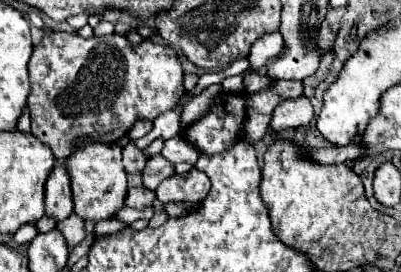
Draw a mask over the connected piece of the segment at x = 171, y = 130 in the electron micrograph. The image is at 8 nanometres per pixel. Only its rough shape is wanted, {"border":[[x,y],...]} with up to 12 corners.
{"border":[[180,106],[158,116],[152,130],[134,141],[143,151],[157,138],[177,136],[181,128]]}

